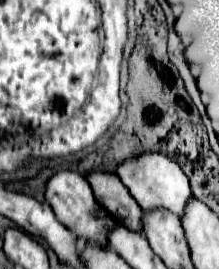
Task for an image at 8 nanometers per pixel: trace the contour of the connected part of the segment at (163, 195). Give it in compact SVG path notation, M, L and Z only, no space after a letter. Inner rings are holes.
M144 154L142 158L124 162L122 166L118 166L116 172L118 172L118 178L122 180L122 184L126 188L130 188L130 194L136 198L136 202L144 210L166 208L172 214L176 214L178 218L182 218L184 212L186 212L188 202L194 198L190 182L188 182L188 176L168 156L162 156L162 154Z

